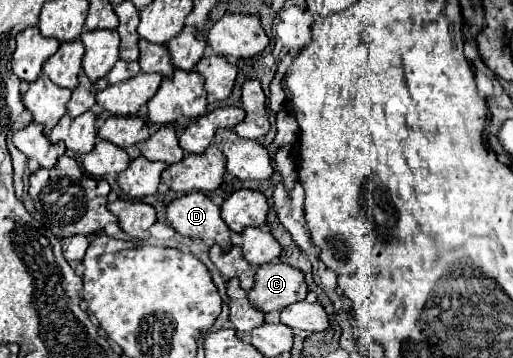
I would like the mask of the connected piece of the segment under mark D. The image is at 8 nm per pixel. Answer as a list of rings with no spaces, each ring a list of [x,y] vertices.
[[[202,192],[176,198],[166,208],[168,224],[186,238],[214,240],[222,250],[230,250],[230,230],[220,218],[220,208]]]

